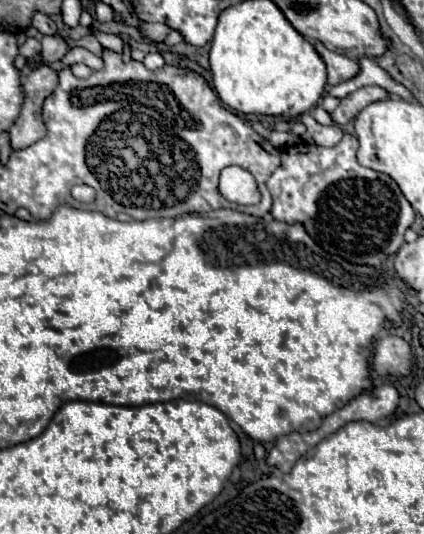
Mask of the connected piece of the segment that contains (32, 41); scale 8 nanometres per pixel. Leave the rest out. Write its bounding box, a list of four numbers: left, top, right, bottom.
[19,38,41,59]

